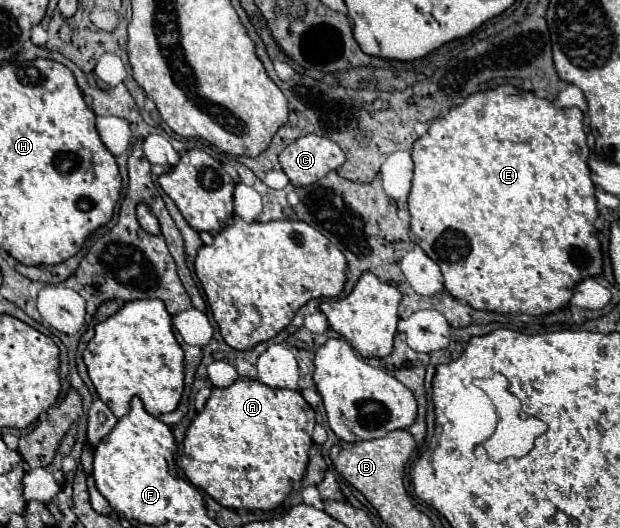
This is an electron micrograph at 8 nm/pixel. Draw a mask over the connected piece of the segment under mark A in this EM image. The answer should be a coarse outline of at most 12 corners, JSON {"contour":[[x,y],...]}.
{"contour":[[213,388],[179,468],[231,510],[303,480],[315,410],[297,390]]}

